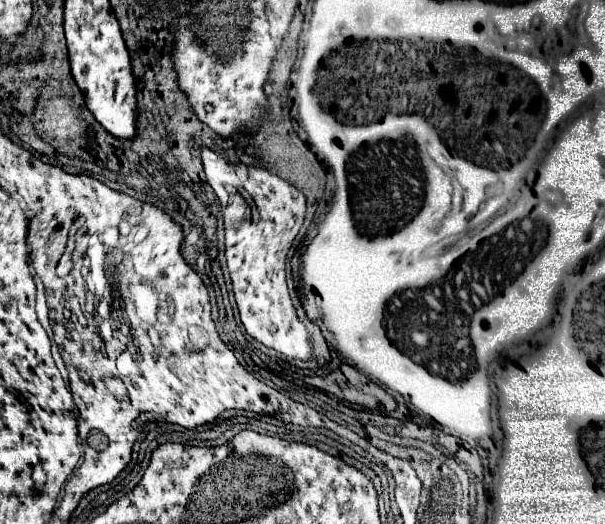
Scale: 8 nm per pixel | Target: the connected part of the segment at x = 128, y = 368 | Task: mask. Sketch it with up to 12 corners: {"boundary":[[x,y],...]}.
{"boundary":[[133,338],[129,346],[121,353],[116,361],[118,376],[136,378],[136,364],[132,352],[136,350]]}

